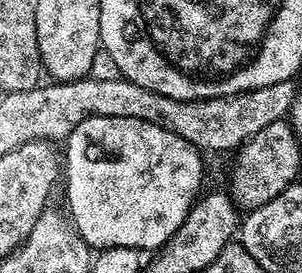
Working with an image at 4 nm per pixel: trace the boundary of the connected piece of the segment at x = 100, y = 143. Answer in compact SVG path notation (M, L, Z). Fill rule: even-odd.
M89 117L73 129L65 145L61 175L67 178L66 214L75 232L92 249L133 247L140 253L154 252L177 233L189 209L200 198L204 156L185 137L161 125L137 117Z

